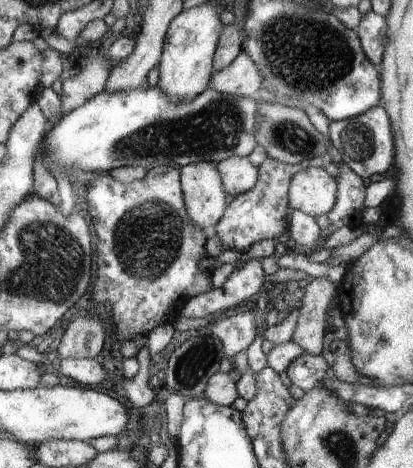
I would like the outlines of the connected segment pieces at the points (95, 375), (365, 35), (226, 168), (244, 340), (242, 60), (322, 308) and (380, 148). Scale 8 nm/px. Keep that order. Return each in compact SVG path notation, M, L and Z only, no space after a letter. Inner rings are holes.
M97 358L61 360L57 369L60 377L91 387L98 387L106 381L109 372Z
M369 11L360 20L355 31L361 37L362 48L378 68L384 56L384 46L388 37L388 23L386 17L374 11Z
M232 155L229 159L216 164L222 184L229 199L248 192L256 186L258 182L258 167L254 166L248 157Z
M256 312L229 315L229 318L215 323L210 322L210 330L224 344L224 355L231 362L240 352L254 342L256 335Z
M242 51L222 70L214 71L210 80L210 88L224 96L240 96L253 98L262 87L262 76L254 60Z
M325 277L307 280L296 330L292 336L292 341L304 348L305 353L320 355L322 352L326 310L336 297L337 290L338 287Z
M379 104L354 118L329 122L329 130L330 140L340 150L344 164L358 176L372 178L376 174L384 174L390 165L394 165L396 146L394 146L393 123L389 113Z

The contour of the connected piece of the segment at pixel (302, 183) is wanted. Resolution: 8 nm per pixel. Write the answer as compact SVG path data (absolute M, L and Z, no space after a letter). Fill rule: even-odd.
M310 167L293 176L288 187L290 206L316 217L328 214L336 204L338 184L322 167Z

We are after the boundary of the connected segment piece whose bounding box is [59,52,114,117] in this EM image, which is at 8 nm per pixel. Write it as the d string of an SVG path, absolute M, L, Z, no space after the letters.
M94 52L82 61L80 73L62 81L59 116L63 117L65 114L84 106L90 98L104 92L105 84L113 67L98 52Z

